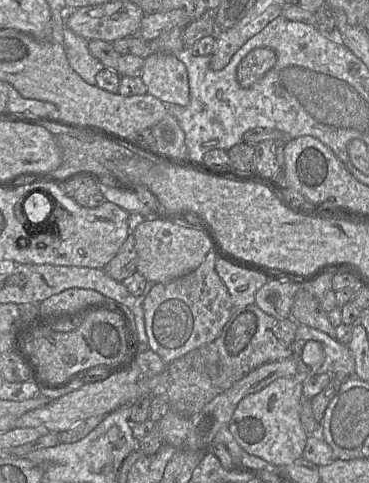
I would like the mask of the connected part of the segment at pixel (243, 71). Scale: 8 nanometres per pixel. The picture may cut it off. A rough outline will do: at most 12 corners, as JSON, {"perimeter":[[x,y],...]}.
{"perimeter":[[274,49],[252,50],[239,63],[236,78],[251,87],[276,63]]}

